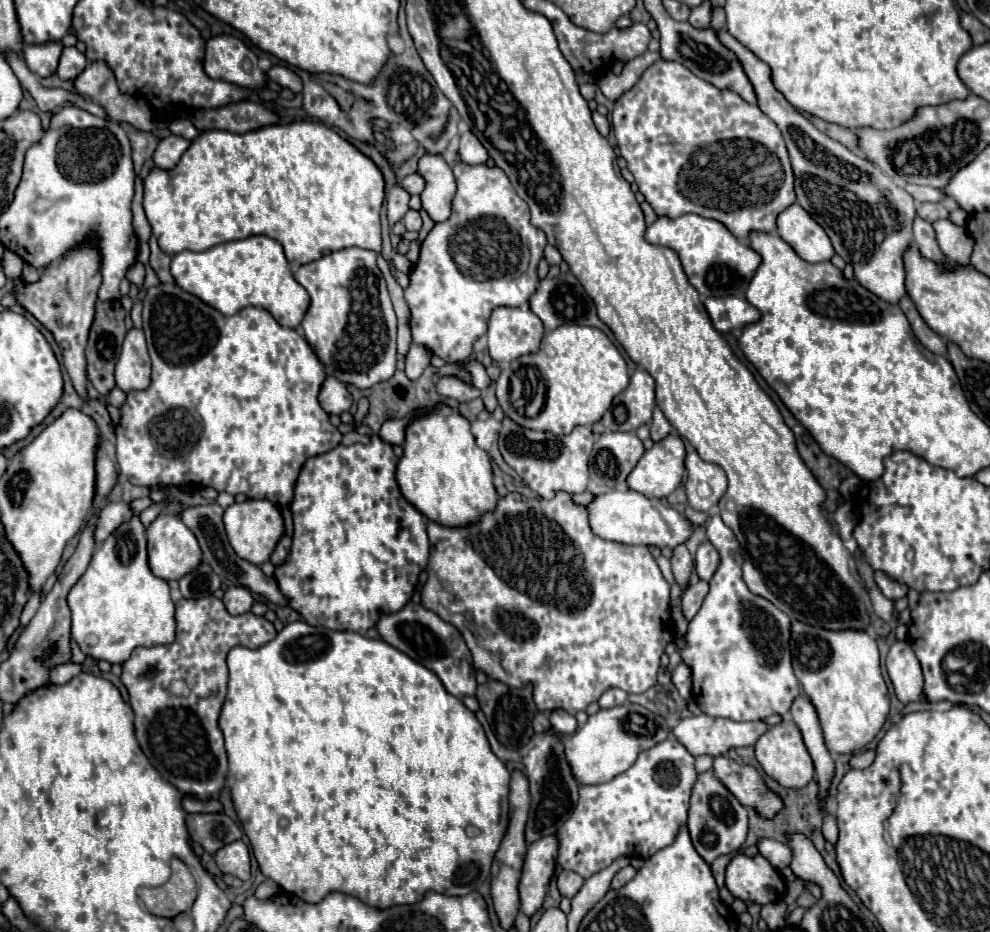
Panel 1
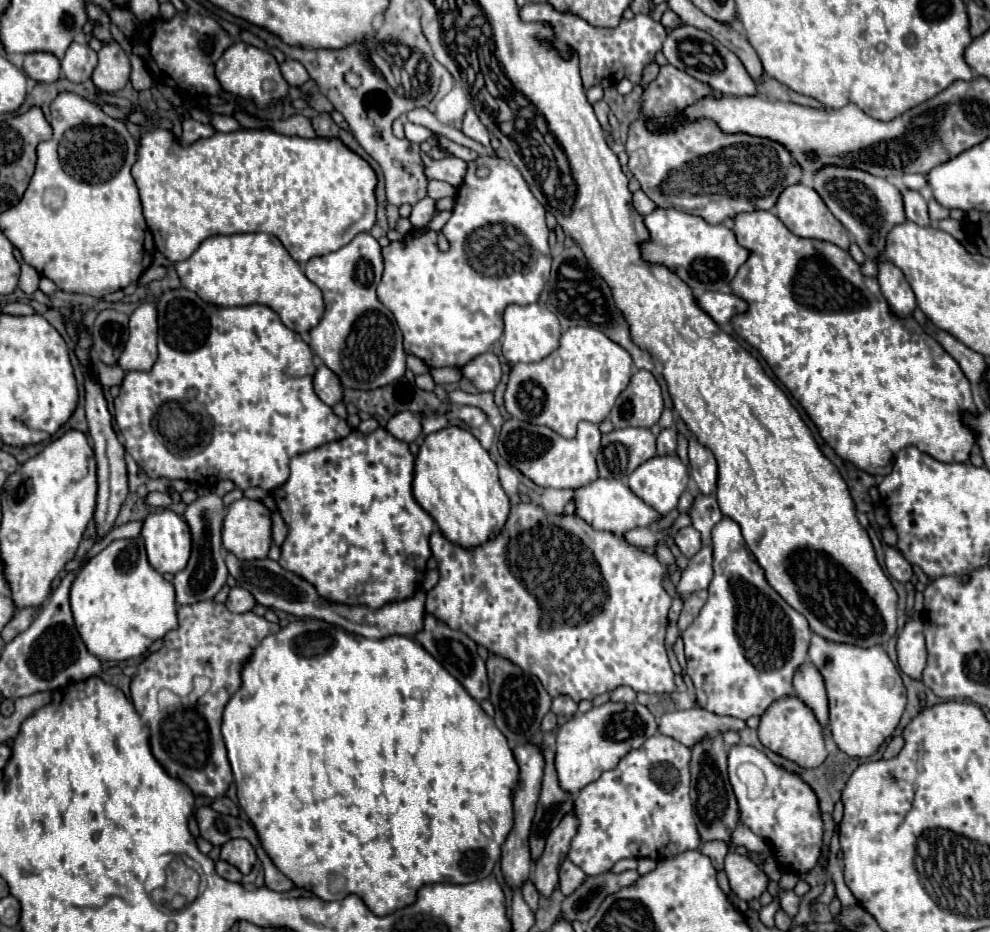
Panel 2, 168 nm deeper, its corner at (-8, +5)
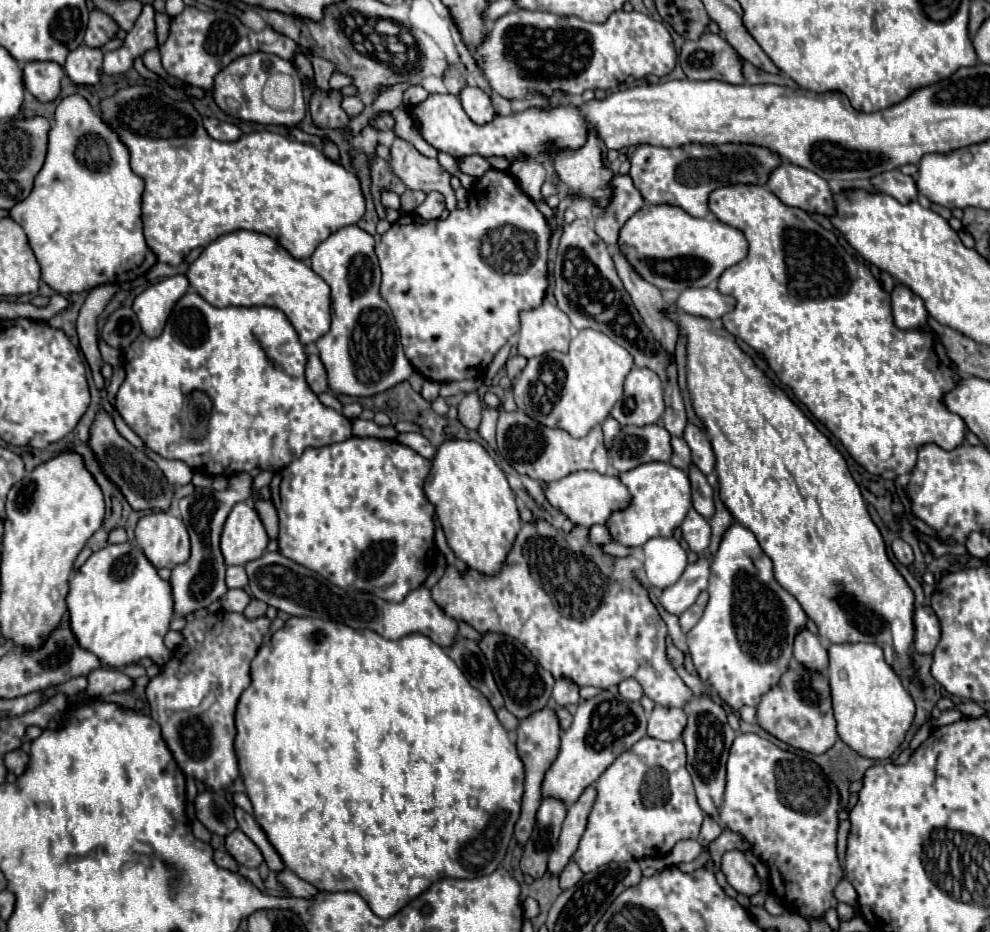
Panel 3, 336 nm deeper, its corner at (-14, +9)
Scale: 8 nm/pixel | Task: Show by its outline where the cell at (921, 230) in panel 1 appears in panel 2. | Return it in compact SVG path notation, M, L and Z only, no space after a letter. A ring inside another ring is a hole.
M902 190L904 192L904 208L908 220L916 222L918 226L930 226L930 216L928 216L928 206L926 200L912 190Z

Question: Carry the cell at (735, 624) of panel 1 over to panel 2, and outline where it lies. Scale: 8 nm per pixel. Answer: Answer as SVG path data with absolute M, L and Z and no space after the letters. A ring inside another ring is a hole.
M724 516L712 528L712 548L714 578L708 586L708 600L698 618L682 632L688 676L696 686L696 700L704 710L720 716L736 716L748 720L750 716L762 716L772 702L794 692L792 678L796 670L808 660L810 628L804 616L800 616L770 588L770 584L764 580L764 572L758 572L758 564L748 552L740 526L732 518Z

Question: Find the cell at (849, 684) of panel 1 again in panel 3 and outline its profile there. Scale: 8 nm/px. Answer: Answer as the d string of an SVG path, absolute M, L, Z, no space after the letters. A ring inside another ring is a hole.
M832 644L828 646L828 656L828 680L832 688L838 736L864 758L888 760L904 742L916 712L902 680L892 666L886 664L884 654L876 644Z

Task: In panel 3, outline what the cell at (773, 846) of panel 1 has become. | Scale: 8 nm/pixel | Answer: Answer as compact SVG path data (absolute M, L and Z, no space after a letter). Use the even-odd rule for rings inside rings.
M724 830L716 840L710 842L708 850L712 854L714 868L720 868L720 861L724 852L728 852L728 850L742 850L742 852L746 852L748 850L748 844L736 832L726 832Z

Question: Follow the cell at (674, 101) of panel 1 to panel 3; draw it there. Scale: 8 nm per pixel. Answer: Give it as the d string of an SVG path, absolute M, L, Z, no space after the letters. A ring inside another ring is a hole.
M686 144L682 148L658 148L658 146L638 146L632 154L630 178L648 204L670 204L678 206L694 218L704 218L708 210L708 194L714 188L726 184L760 184L768 182L770 172L782 164L780 156L774 156L766 148L748 144Z

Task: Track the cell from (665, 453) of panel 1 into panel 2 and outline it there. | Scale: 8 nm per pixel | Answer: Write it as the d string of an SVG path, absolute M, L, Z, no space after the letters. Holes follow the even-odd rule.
M678 454L654 456L640 464L628 478L630 490L646 504L666 516L676 508L680 494L688 486L688 466Z

